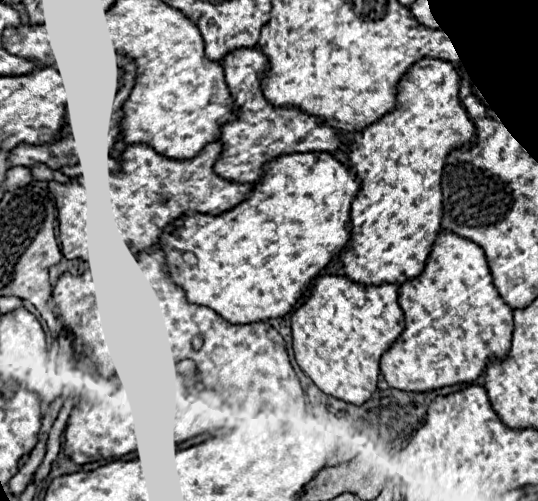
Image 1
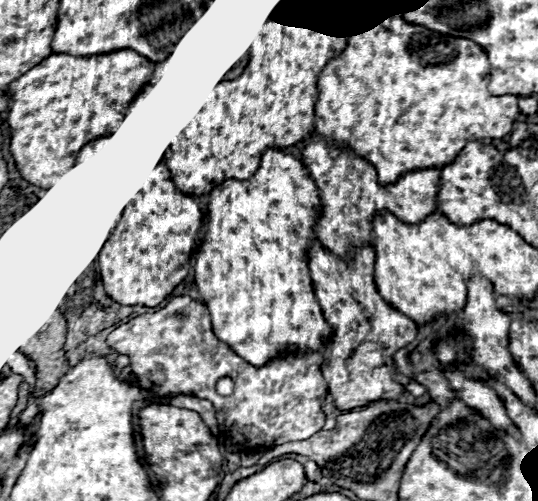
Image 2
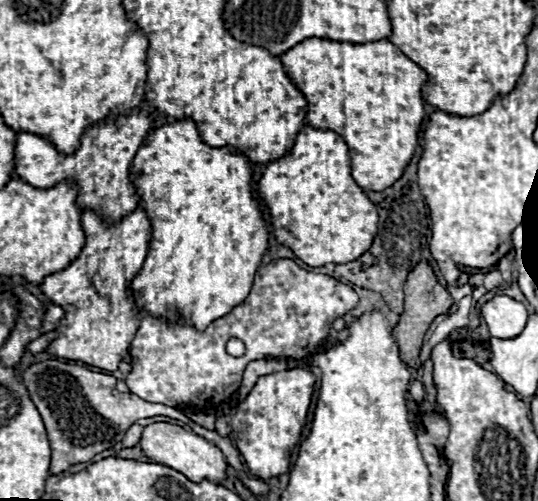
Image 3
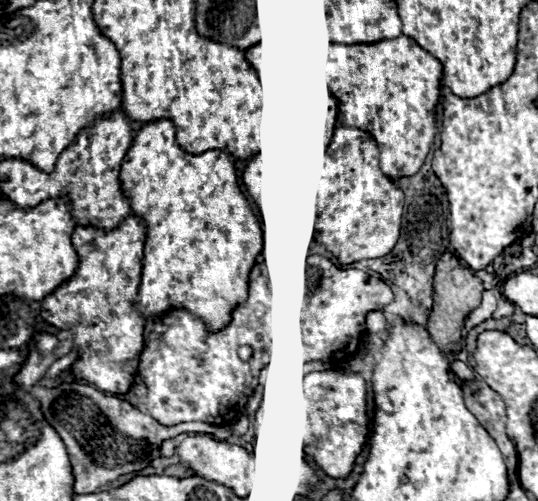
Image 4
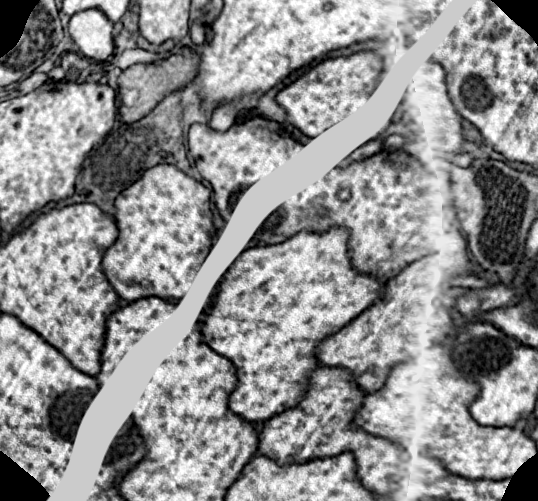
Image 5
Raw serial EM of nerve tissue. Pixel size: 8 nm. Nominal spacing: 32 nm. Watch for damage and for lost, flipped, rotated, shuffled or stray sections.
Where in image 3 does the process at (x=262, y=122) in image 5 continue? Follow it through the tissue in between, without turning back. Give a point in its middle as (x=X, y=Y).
(x=289, y=311)

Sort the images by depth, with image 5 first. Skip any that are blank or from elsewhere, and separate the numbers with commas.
5, 4, 2, 3, 1

